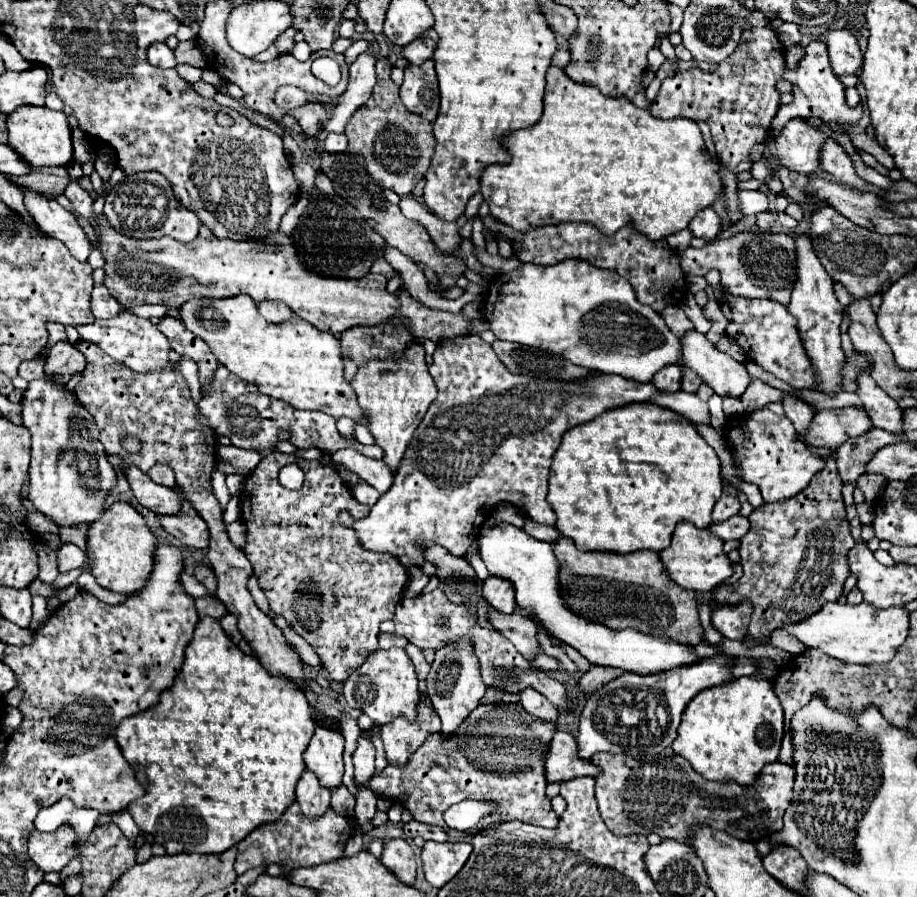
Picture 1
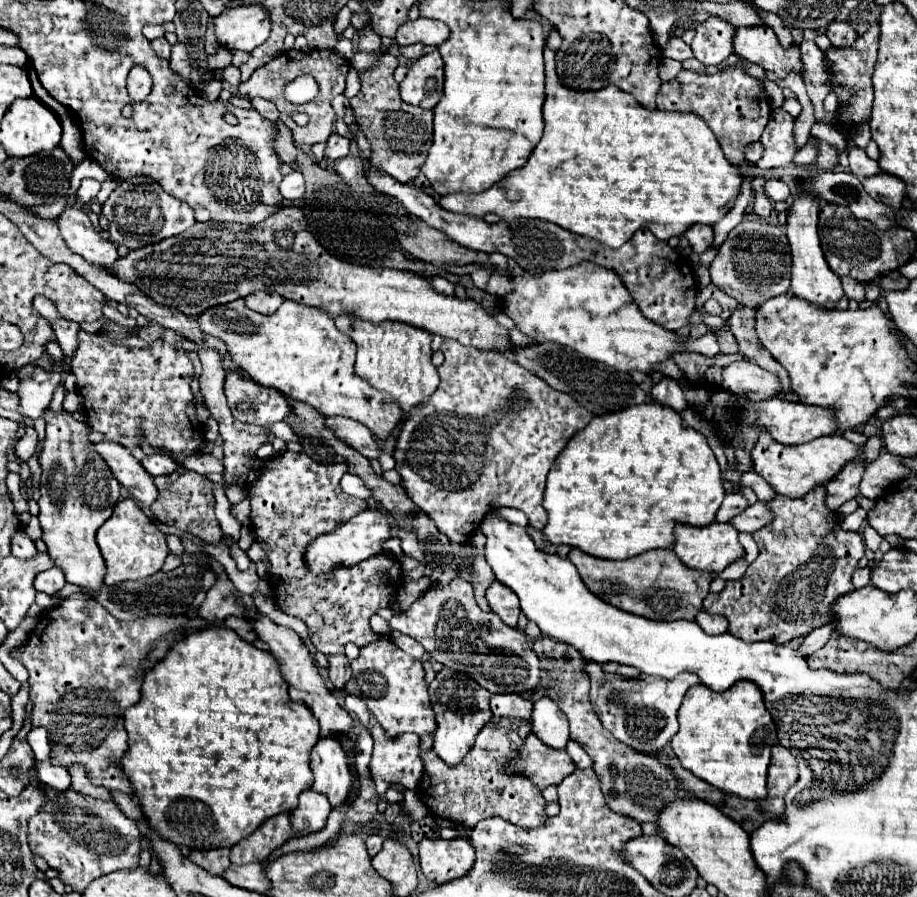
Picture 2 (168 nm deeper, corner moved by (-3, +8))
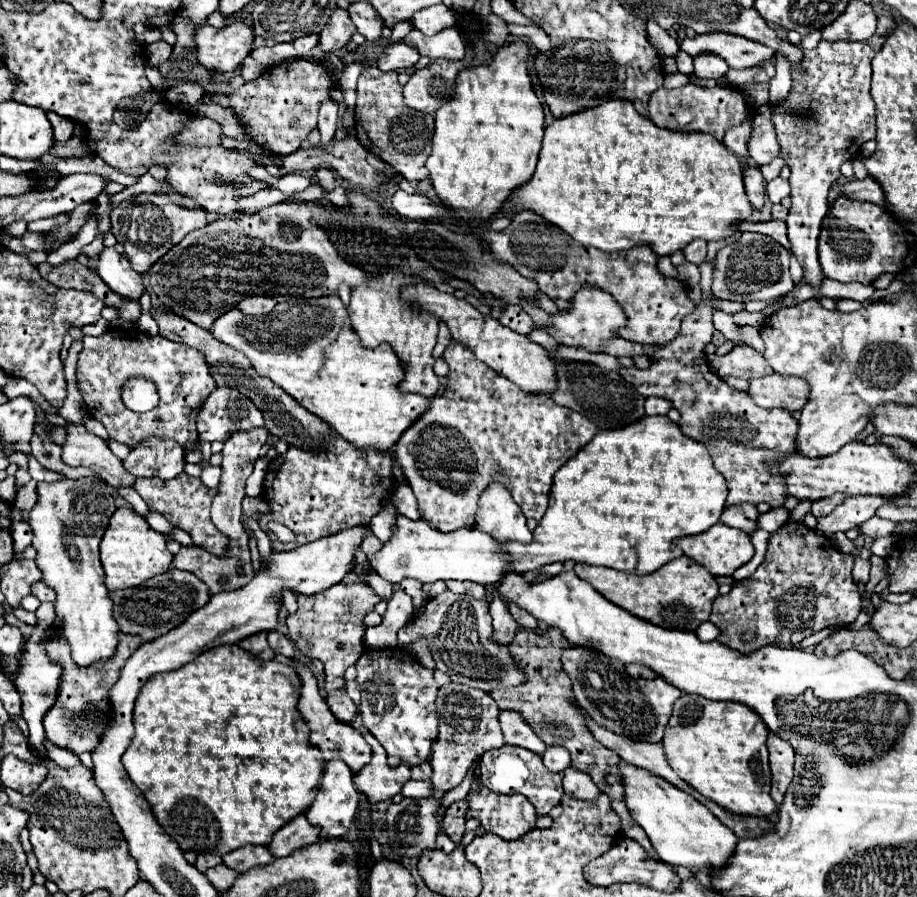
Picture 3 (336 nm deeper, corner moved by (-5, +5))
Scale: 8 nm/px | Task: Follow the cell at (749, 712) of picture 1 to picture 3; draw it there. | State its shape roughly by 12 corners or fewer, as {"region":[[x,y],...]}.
{"region":[[684,693],[670,767],[732,813],[776,817],[768,727]]}

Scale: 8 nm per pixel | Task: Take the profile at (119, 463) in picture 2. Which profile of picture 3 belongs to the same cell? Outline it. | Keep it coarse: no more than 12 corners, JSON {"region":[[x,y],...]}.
{"region":[[68,425],[62,461],[96,471],[114,489],[136,477],[102,437]]}

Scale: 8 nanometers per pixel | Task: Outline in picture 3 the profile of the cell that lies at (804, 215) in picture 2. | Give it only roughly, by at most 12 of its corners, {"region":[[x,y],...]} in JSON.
{"region":[[822,39],[772,105],[804,281],[840,165],[876,137],[868,41]]}

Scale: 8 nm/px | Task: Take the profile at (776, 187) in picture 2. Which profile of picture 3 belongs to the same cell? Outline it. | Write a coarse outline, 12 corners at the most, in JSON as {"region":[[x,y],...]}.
{"region":[[776,177],[766,185],[772,203],[790,195],[788,181]]}

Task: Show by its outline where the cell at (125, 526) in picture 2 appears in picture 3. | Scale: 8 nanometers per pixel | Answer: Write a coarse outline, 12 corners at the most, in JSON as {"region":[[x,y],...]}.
{"region":[[130,507],[100,543],[110,591],[168,571],[166,539]]}

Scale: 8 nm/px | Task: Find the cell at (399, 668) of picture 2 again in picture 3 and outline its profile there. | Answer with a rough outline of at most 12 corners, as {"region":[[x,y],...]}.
{"region":[[398,647],[356,661],[364,727],[388,763],[426,761],[432,669]]}

